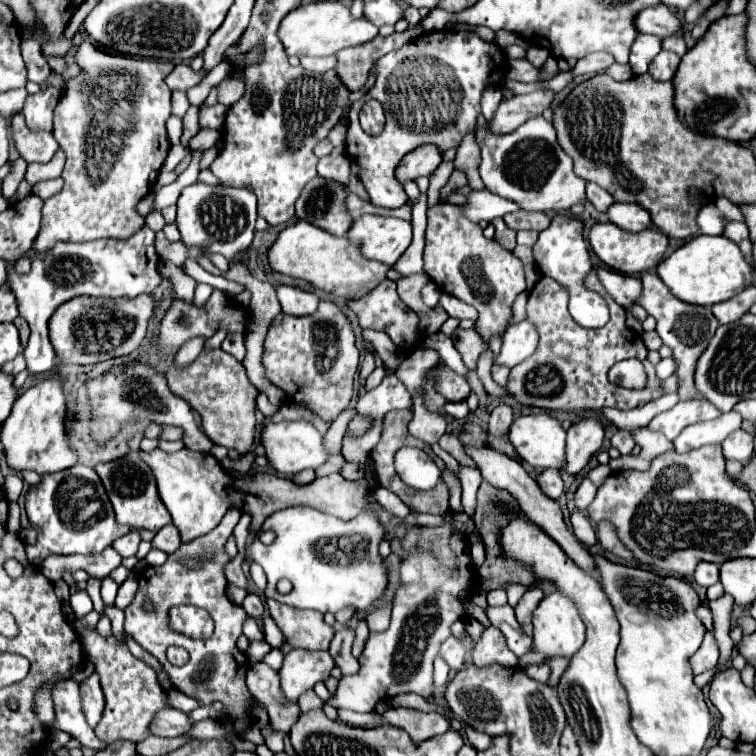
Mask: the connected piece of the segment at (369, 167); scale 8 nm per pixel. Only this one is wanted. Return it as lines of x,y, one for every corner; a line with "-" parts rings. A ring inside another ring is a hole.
426,31
416,41
406,43
402,49
392,51
376,61
378,77
374,87
368,91
368,97
378,99
384,105
386,111
386,127
380,135
366,135
360,129
358,113
348,115
348,155
362,167
360,181
364,183
364,189
370,197
372,205
380,207
400,207
408,201
400,181
396,179
396,167
402,161
406,153
416,149
424,143
436,143
442,151
450,147
458,147
462,137
476,127
476,117
480,115
480,95
482,91
492,85
492,69
498,71
498,79
502,79
502,65
504,65
504,53
494,45
482,41
474,33
466,31
-
390,73
392,73
392,107
390,107

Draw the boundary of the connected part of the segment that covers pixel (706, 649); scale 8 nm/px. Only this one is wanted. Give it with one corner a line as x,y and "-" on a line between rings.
708,631
706,637
704,637
704,643
700,645
700,649
696,651
696,657
690,659
692,663
692,669
694,669
694,675
698,673
704,673
708,669
712,669
716,663
718,663
718,643
714,639
714,633

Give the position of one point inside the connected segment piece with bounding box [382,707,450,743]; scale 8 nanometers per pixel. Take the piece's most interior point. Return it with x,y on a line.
420,726

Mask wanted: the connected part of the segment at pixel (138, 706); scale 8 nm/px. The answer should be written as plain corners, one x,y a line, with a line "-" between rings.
84,627
80,631
80,641
88,659
94,663
96,673
100,675
100,683
106,695
106,709
96,725
96,735
104,743
114,743
118,739
140,743
150,737
150,725
156,719
156,713
168,707
168,695
160,687
156,673
142,659
134,657
124,643
120,643
114,635
102,637
94,627

